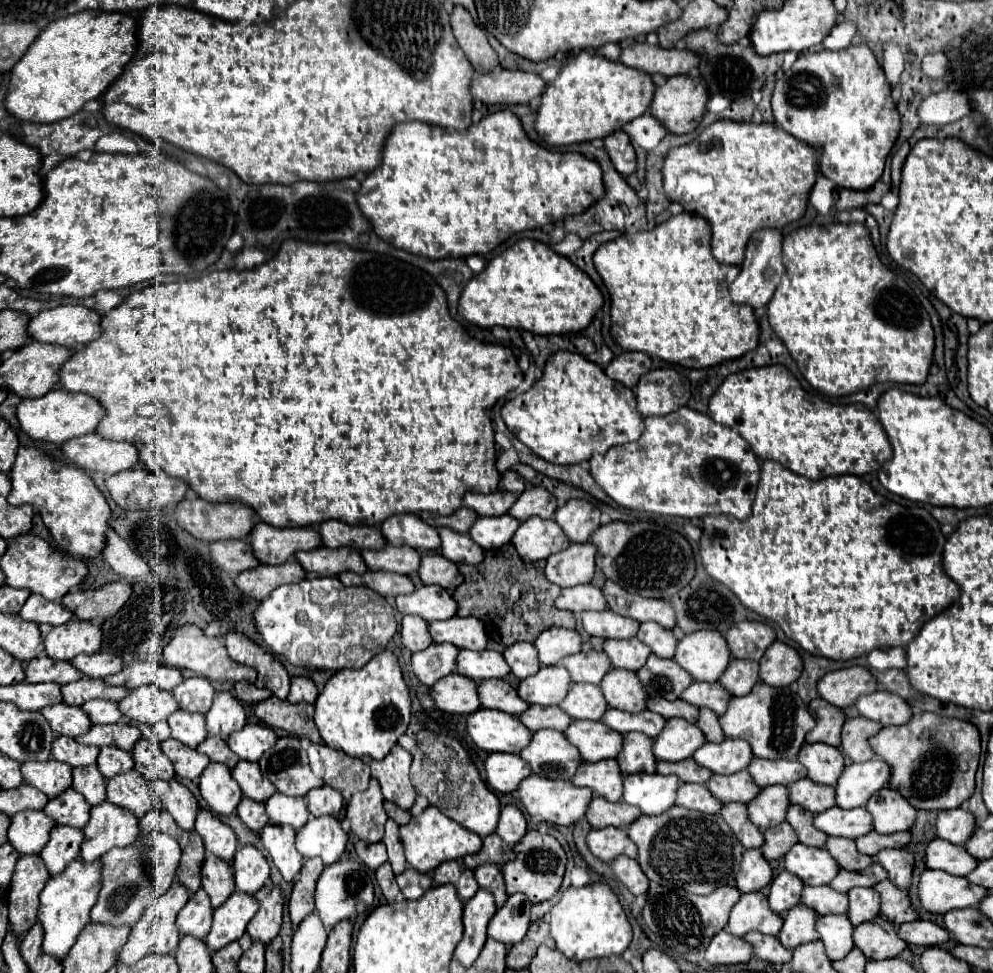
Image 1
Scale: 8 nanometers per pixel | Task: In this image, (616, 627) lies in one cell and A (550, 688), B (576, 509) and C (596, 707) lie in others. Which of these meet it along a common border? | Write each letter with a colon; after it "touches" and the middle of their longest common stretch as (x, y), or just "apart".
A: apart
B: apart
C: apart

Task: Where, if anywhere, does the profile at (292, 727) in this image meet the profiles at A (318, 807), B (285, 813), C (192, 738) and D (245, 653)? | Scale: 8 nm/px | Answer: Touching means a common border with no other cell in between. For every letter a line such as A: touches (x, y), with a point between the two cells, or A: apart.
A: apart
B: apart
C: apart
D: touches (278, 698)

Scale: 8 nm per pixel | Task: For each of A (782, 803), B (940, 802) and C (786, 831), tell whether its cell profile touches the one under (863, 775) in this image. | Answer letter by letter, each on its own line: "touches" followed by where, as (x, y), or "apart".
A: apart
B: touches (888, 765)
C: apart

